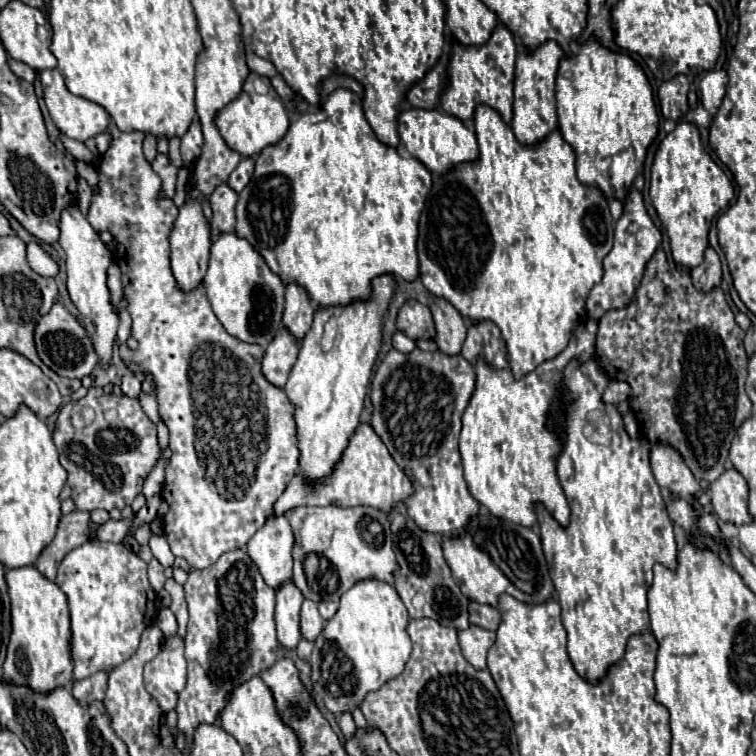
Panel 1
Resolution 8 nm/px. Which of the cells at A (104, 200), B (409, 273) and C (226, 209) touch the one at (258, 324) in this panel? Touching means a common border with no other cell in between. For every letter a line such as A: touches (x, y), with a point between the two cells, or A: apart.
A: touches (223, 325)
B: touches (261, 256)
C: touches (223, 233)

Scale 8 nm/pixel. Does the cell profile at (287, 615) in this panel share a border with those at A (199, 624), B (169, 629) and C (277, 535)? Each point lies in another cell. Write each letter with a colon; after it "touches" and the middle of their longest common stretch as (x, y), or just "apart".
A: touches (274, 620)
B: apart
C: touches (283, 583)

